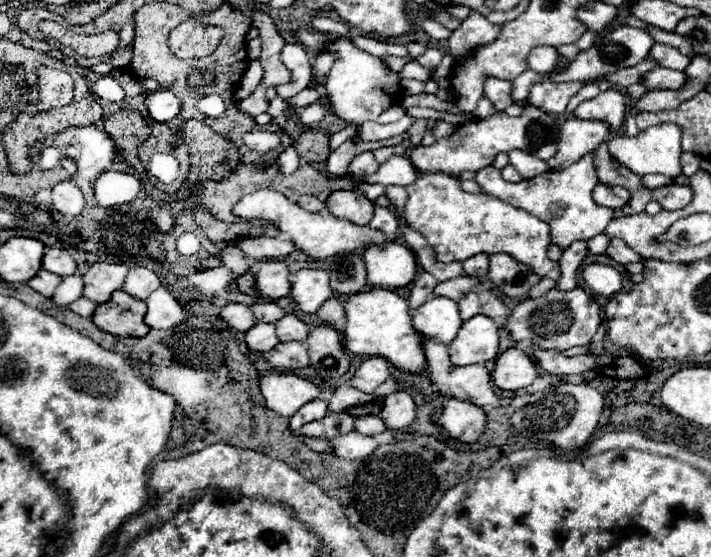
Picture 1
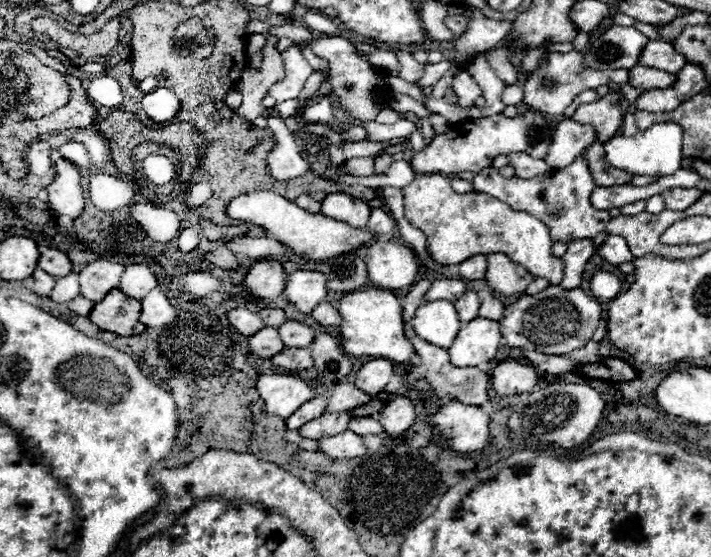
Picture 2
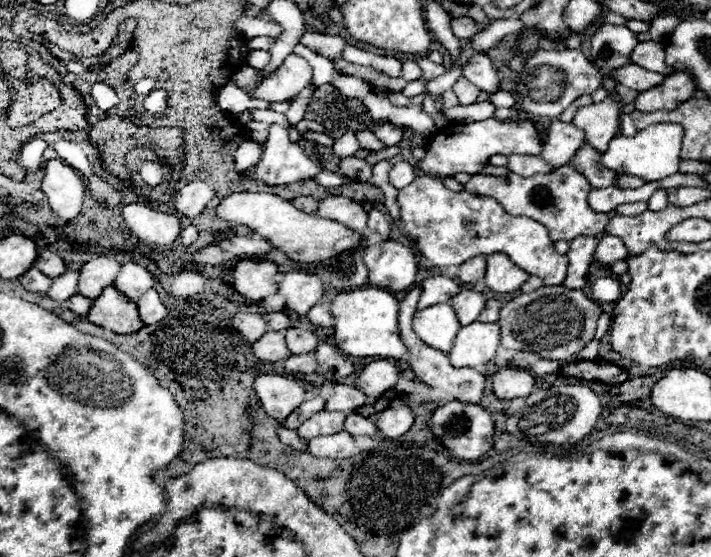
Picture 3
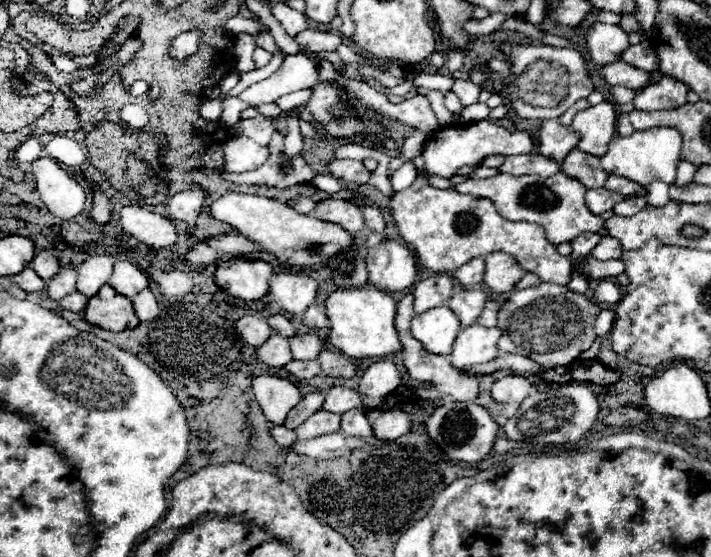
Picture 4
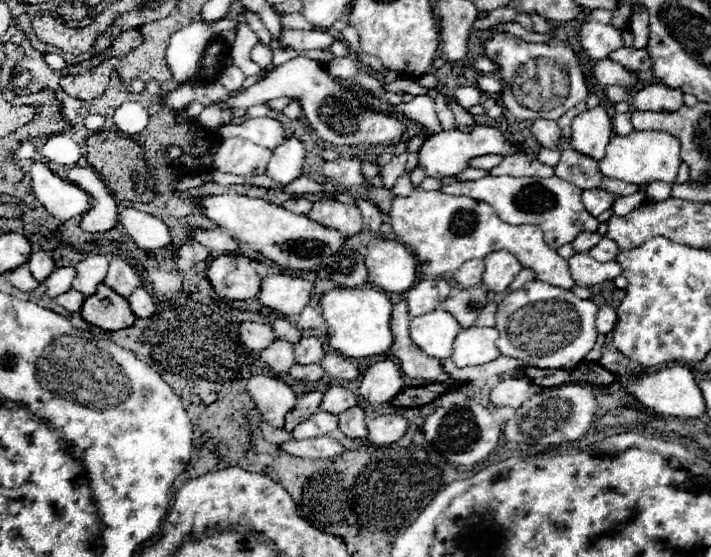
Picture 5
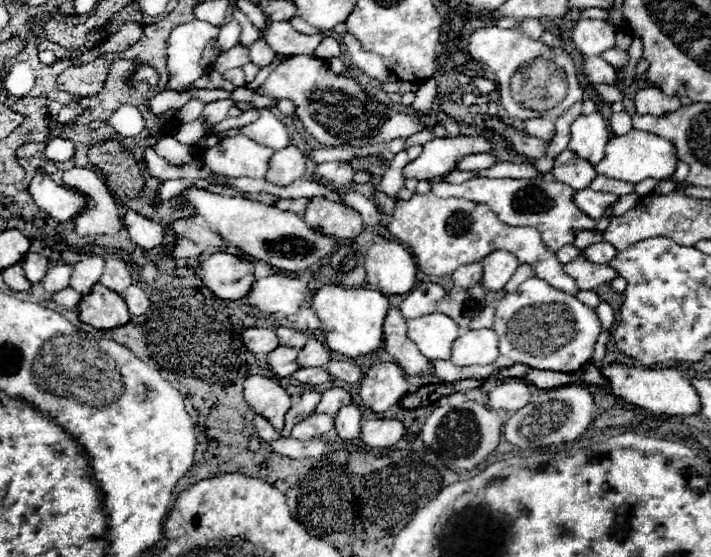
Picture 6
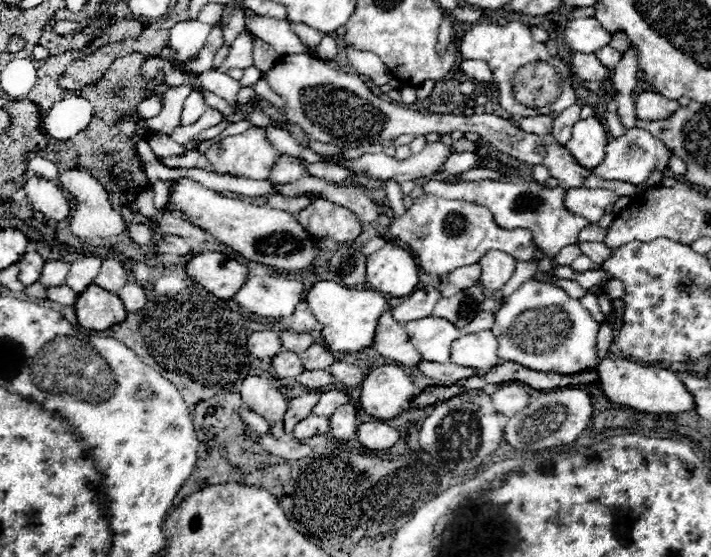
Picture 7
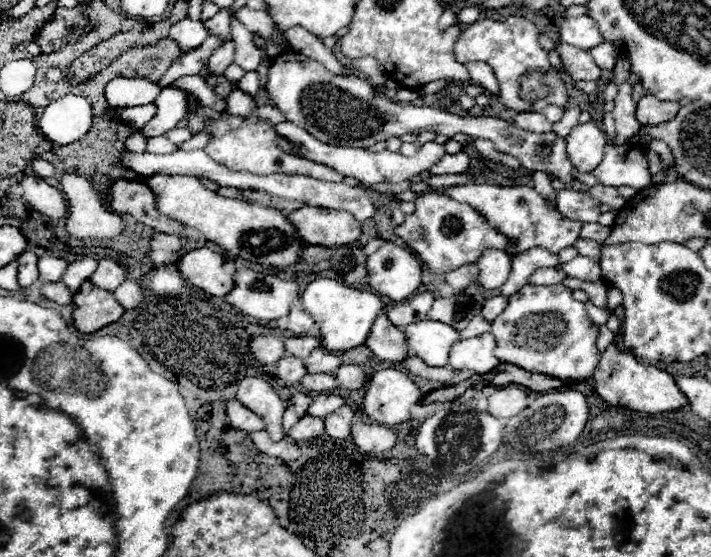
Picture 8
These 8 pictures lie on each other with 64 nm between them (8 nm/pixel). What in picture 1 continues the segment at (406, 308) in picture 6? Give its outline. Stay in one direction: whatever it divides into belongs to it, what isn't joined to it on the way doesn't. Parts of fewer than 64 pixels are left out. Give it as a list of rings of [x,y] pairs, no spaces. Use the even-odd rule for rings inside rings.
[[[458,276],[452,280],[440,282],[438,288],[434,288],[434,294],[448,296],[458,302],[466,292],[472,292],[480,282],[482,282],[482,278],[478,278],[478,276]]]

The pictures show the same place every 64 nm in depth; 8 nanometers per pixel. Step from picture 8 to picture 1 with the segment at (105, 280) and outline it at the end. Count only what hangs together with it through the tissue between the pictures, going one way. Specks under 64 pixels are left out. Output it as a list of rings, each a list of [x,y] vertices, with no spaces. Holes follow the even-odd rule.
[[[130,268],[126,284],[122,286],[124,292],[130,292],[130,296],[138,296],[138,300],[146,300],[156,288],[160,288],[160,278],[148,268]]]

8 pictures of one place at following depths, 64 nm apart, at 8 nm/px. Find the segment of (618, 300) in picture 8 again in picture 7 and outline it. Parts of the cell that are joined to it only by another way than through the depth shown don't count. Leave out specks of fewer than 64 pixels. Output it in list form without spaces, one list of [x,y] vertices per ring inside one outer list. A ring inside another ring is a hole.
[[[614,278],[606,282],[605,290],[606,290],[607,296],[611,300],[620,299],[623,297],[625,293],[622,282]]]

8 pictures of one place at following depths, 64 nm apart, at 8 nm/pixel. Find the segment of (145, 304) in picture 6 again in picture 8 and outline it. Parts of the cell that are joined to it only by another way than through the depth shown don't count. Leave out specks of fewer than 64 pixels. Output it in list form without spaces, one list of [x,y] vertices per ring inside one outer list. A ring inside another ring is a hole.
[[[126,280],[126,282],[120,284],[112,294],[116,296],[116,300],[118,300],[126,310],[136,308],[136,306],[142,302],[142,288],[140,288],[134,280]]]

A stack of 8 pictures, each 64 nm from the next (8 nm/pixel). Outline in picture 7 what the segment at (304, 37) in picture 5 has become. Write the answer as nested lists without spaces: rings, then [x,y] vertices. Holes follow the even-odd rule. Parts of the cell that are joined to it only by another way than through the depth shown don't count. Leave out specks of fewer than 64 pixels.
[[[258,16],[258,18],[246,18],[246,26],[256,34],[256,38],[270,44],[278,54],[286,54],[286,52],[306,52],[308,54],[310,52],[302,44],[302,40],[290,30],[288,20]]]

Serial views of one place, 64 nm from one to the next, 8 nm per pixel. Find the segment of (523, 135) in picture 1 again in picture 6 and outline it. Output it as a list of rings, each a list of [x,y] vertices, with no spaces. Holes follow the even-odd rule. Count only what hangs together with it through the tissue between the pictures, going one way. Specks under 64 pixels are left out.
[[[486,134],[434,138],[422,146],[422,154],[406,164],[404,178],[432,180],[456,170],[456,162],[470,154],[484,154],[494,148],[494,142]]]

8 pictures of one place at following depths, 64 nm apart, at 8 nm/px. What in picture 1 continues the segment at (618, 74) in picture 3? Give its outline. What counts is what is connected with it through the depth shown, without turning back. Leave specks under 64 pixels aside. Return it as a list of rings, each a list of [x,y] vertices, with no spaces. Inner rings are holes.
[[[658,66],[646,74],[642,84],[650,90],[678,90],[686,84],[686,72]]]

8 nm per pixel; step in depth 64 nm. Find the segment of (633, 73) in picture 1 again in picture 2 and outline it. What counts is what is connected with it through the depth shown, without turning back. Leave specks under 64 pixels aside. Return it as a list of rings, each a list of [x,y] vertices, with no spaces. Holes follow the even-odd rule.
[[[574,50],[568,54],[560,54],[554,52],[550,56],[550,62],[546,66],[540,66],[538,70],[532,72],[530,80],[524,86],[524,102],[536,110],[536,112],[544,112],[544,114],[562,114],[566,110],[566,106],[570,106],[572,98],[578,96],[578,92],[586,90],[586,88],[598,88],[602,84],[626,84],[630,80],[628,70],[590,70],[590,68],[582,68],[582,52]],[[544,80],[554,82],[554,86],[544,86]]]

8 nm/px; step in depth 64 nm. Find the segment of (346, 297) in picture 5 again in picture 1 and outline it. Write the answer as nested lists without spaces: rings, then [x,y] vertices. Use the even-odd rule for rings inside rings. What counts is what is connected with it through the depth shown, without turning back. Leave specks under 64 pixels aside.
[[[372,290],[350,296],[348,302],[344,302],[346,308],[346,330],[344,330],[344,346],[352,354],[370,354],[370,356],[382,356],[392,366],[396,366],[402,372],[410,374],[422,374],[426,368],[426,356],[424,356],[424,342],[426,338],[420,336],[412,326],[412,314],[408,300],[398,296],[390,290]]]

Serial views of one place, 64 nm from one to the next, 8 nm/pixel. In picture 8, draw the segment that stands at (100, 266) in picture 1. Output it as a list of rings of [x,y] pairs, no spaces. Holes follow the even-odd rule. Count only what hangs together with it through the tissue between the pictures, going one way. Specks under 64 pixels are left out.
[[[82,258],[82,260],[76,260],[76,262],[72,262],[68,268],[66,268],[66,272],[64,272],[64,278],[62,278],[62,282],[76,294],[78,290],[80,290],[80,286],[86,282],[86,280],[90,280],[90,276],[96,272],[96,268],[98,268],[98,260],[94,260],[94,258]]]

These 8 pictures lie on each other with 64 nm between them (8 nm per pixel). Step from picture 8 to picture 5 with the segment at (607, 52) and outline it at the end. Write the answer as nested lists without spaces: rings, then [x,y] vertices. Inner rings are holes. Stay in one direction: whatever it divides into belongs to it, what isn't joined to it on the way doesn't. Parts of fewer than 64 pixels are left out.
[[[620,48],[620,50],[616,50],[616,52],[610,54],[610,60],[620,62],[622,66],[626,66],[630,70],[636,70],[636,72],[644,72],[644,70],[652,68],[652,58],[648,56],[646,48],[642,48],[642,50]]]

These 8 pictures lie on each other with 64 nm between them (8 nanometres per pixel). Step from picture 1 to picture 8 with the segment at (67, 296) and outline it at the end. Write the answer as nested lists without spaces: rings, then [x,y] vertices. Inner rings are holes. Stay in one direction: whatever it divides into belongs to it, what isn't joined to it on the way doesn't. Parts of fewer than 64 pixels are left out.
[[[40,256],[38,270],[40,270],[40,282],[58,282],[64,276],[64,270],[68,268],[66,260],[52,258],[52,256]]]

